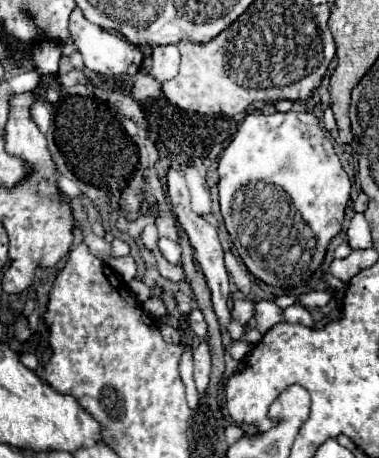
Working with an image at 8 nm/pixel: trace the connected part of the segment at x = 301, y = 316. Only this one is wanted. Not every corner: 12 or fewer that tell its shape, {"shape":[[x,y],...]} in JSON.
{"shape":[[291,305],[283,313],[287,323],[313,327],[309,311]]}

